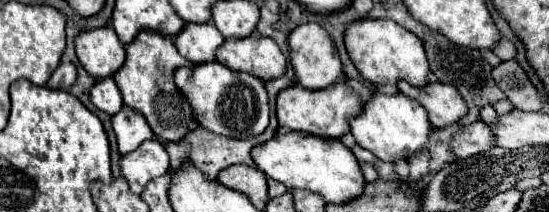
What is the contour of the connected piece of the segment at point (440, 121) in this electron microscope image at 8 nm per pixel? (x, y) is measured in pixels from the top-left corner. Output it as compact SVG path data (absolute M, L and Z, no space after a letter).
M399 82L397 86L405 96L417 100L427 110L433 128L451 126L459 122L463 116L467 116L465 100L451 84L435 82L435 84L427 84L425 88L415 88L409 86L407 82Z

